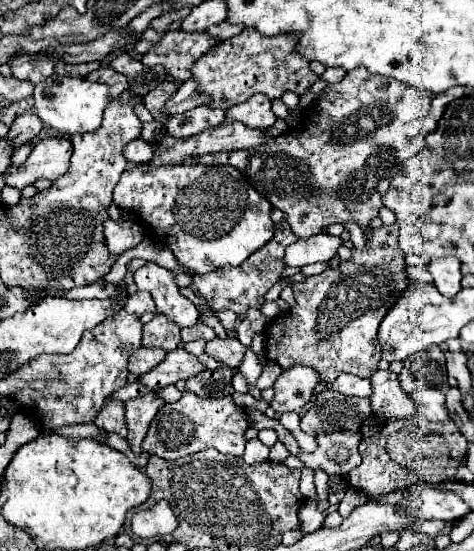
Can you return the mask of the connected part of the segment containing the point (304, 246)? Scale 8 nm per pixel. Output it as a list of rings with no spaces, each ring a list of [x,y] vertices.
[[[326,232],[306,238],[306,240],[296,240],[286,248],[286,264],[288,266],[302,266],[302,264],[312,264],[312,262],[328,262],[338,254],[338,248],[342,246],[340,236],[330,236]]]

